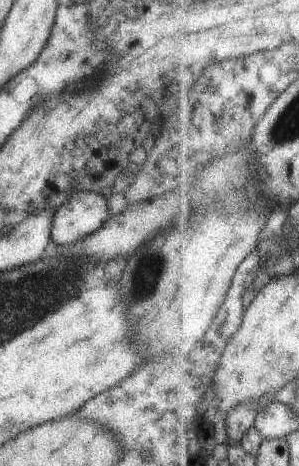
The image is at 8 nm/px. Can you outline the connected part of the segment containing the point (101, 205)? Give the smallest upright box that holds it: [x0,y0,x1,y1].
[51,190,109,245]

